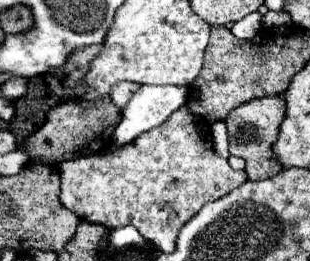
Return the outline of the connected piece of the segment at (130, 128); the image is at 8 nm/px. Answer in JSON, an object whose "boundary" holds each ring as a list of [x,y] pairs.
{"boundary":[[[142,85],[136,97],[122,111],[122,121],[114,129],[116,145],[126,145],[140,133],[164,123],[188,99],[188,87]]]}

